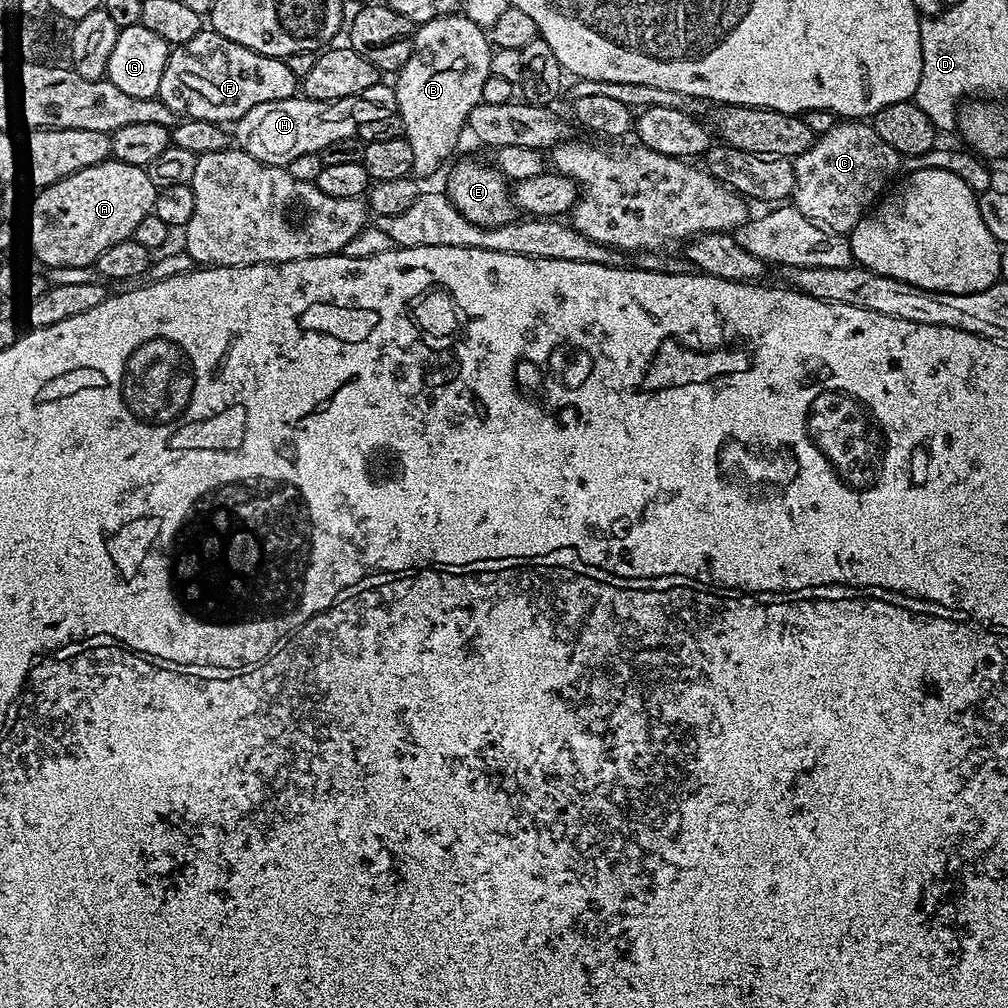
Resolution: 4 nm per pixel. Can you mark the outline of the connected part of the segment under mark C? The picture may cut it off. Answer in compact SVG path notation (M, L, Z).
M837 122L830 130L826 130L826 134L816 136L809 149L795 157L794 163L796 173L790 200L795 208L829 232L851 234L860 219L867 216L873 205L885 195L886 189L893 183L892 175L901 171L902 157L894 150L894 146L878 138L871 123Z

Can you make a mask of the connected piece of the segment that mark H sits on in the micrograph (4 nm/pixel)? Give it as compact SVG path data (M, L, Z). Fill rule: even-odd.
M378 82L360 96L337 100L309 100L297 94L285 100L262 102L254 110L246 110L242 118L231 125L230 136L235 147L250 154L259 164L286 166L302 154L319 154L334 142L351 140L362 122L390 118L397 111L396 98L391 83Z

